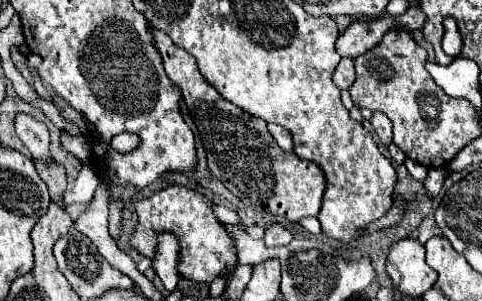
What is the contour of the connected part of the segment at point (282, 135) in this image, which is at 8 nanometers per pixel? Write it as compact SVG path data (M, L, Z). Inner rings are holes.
M268 124L268 130L270 130L272 138L276 140L276 144L278 144L282 150L286 150L286 152L292 150L292 136L290 136L290 132L288 132L286 128L282 128L282 126L278 126L278 124Z

